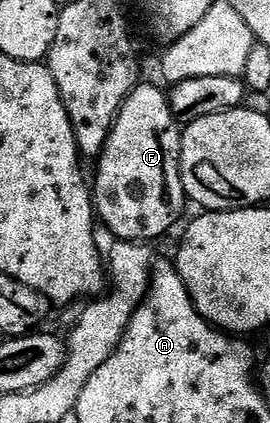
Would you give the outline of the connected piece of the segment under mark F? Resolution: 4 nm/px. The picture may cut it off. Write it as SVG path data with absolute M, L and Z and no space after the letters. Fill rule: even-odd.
M136 84L119 108L103 152L97 158L96 164L99 165L95 168L95 184L93 180L93 207L102 227L104 224L115 235L116 241L152 242L158 236L165 235L178 222L183 207L189 204L179 173L179 152L182 148L181 124L171 113L168 93L162 92L155 84Z

